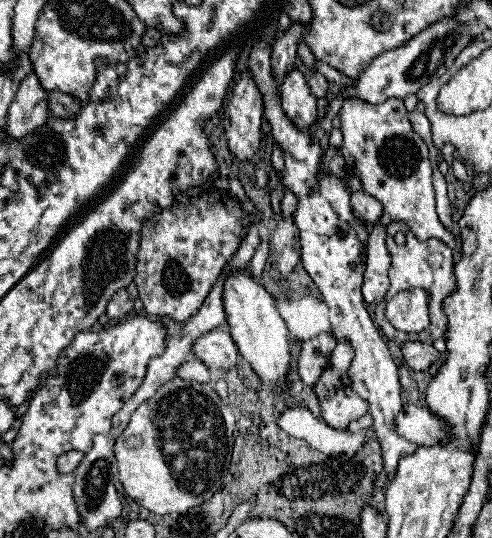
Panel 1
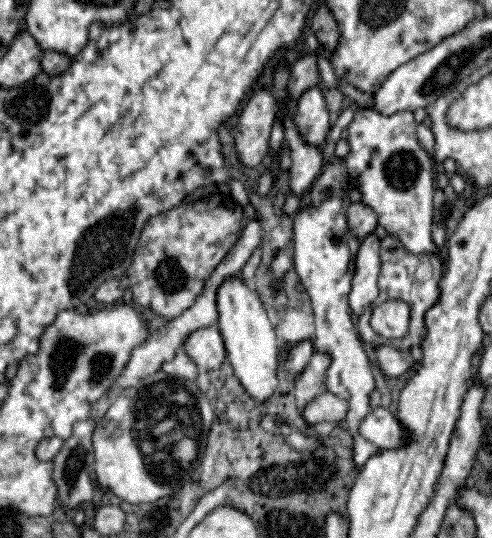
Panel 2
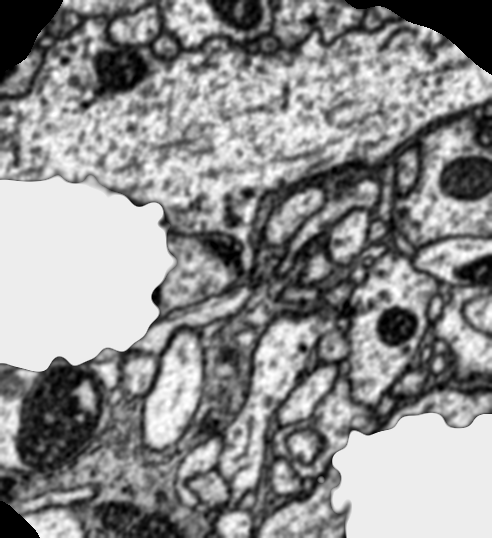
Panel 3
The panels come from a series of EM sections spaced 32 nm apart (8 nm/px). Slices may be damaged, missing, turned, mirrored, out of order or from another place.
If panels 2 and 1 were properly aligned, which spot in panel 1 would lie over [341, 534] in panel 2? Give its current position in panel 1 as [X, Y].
[380, 533]

